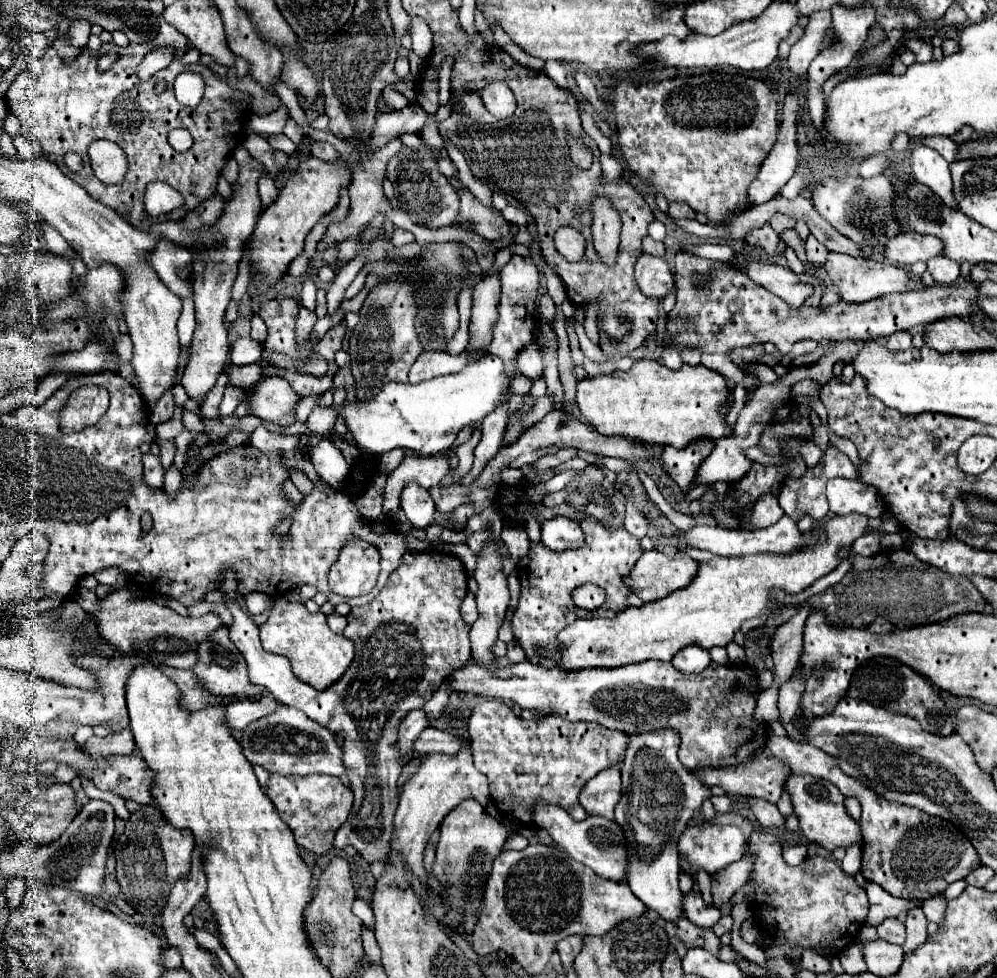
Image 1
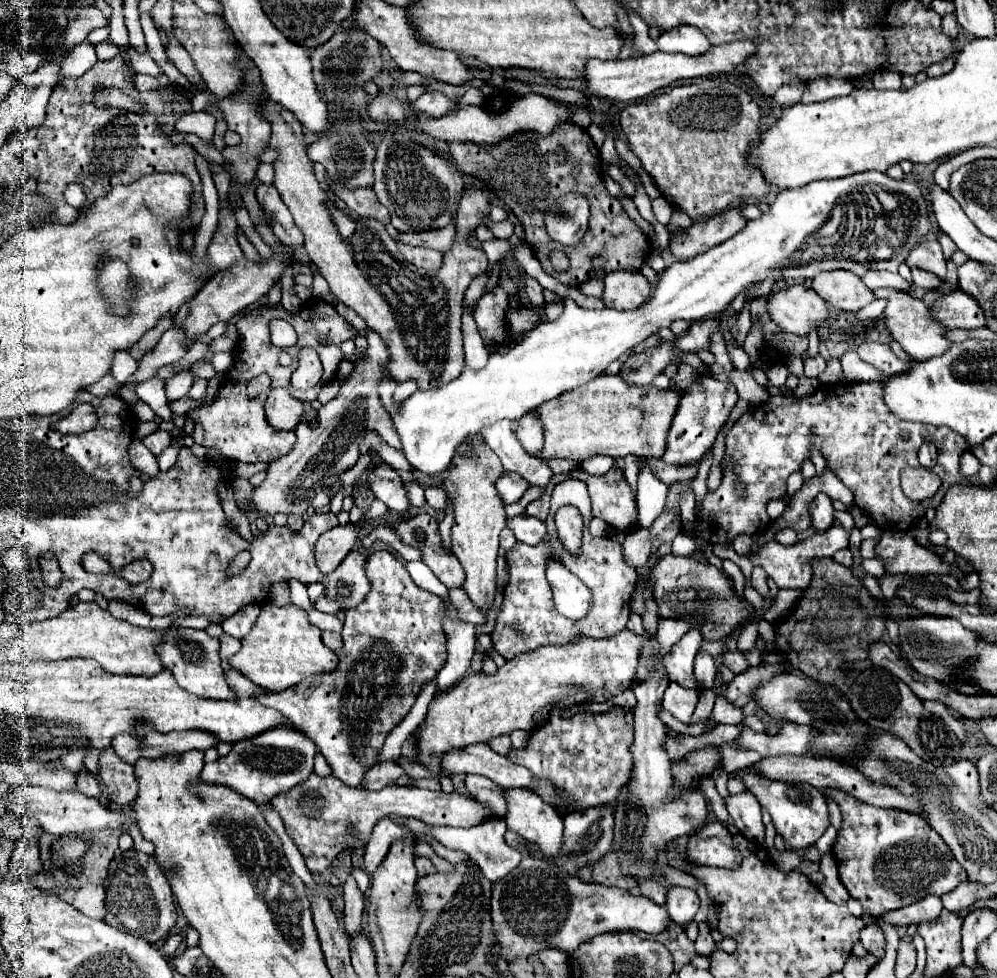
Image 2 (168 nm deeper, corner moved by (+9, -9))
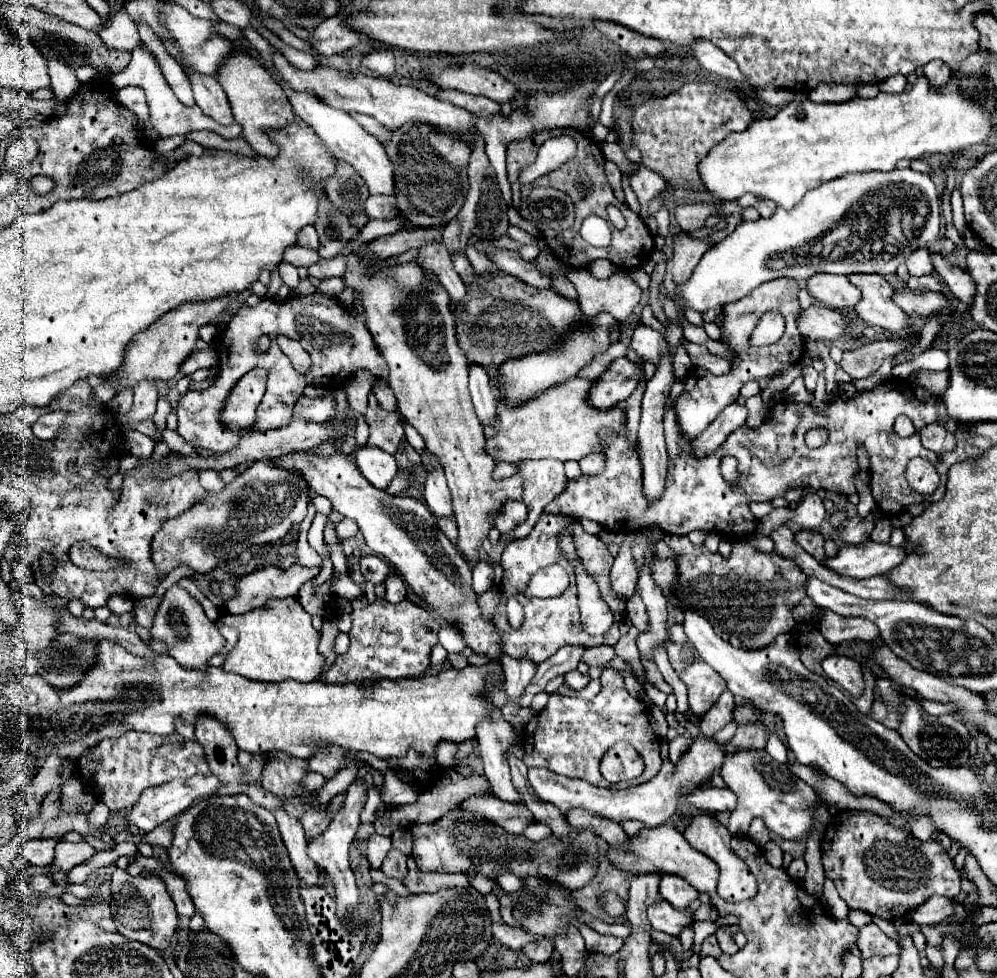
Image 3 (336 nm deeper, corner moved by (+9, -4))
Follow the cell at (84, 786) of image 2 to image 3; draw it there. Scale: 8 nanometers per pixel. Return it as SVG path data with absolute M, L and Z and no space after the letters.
M97 799L95 803L93 803L93 809L91 809L91 813L89 813L89 817L91 817L91 825L105 825L107 823L107 817L109 817L109 809L107 809L107 805L101 801L101 799Z

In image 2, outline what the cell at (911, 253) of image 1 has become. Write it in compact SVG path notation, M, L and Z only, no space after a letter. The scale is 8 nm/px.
M925 240L919 244L915 250L911 250L909 258L905 260L909 268L921 268L927 272L933 272L941 278L945 278L945 260L943 260L943 250L937 240Z

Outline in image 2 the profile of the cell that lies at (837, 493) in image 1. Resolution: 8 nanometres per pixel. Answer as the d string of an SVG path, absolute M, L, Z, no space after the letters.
M817 494L813 502L809 504L809 514L811 514L811 526L819 532L827 530L833 524L833 504L827 494Z

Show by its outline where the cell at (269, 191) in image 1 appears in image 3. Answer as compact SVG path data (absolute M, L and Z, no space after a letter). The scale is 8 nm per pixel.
M307 225L299 231L299 237L297 237L297 245L299 247L307 247L307 249L317 249L319 247L319 237L317 237L317 231L313 225Z

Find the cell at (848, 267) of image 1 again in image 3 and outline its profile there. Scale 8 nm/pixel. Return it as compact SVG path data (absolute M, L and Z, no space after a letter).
M817 273L807 279L807 289L817 301L831 309L853 309L861 301L861 291L847 275Z

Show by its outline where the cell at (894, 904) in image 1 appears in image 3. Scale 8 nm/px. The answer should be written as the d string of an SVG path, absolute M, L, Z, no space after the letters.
M929 897L923 905L915 907L907 917L917 925L937 925L943 923L947 917L951 917L955 911L953 901L947 897Z

